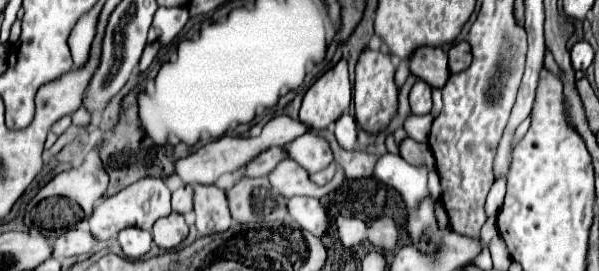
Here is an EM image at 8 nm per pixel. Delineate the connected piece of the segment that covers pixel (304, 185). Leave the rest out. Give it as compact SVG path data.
M285 158L279 162L279 166L275 166L275 170L269 174L269 182L275 188L275 192L279 192L285 198L291 196L313 196L313 198L321 198L325 194L329 194L333 190L331 184L327 186L317 186L309 180L309 174L293 160Z

